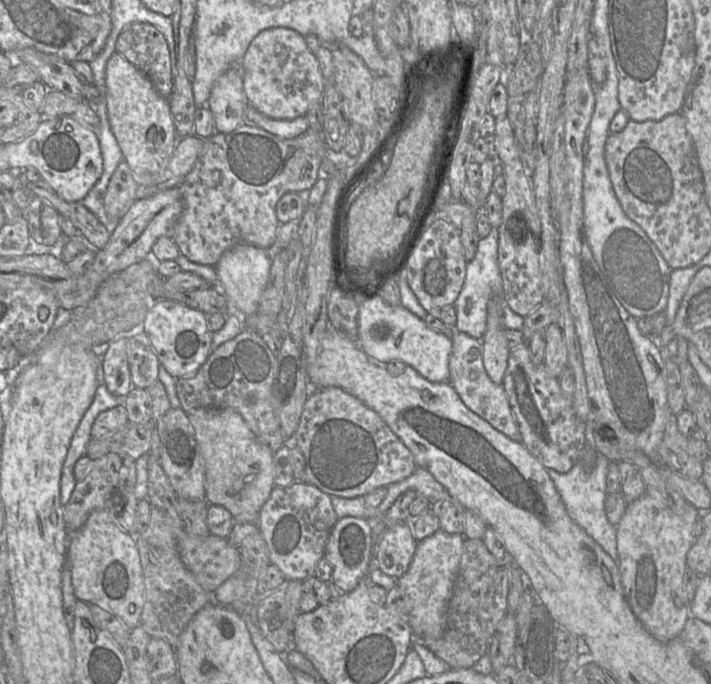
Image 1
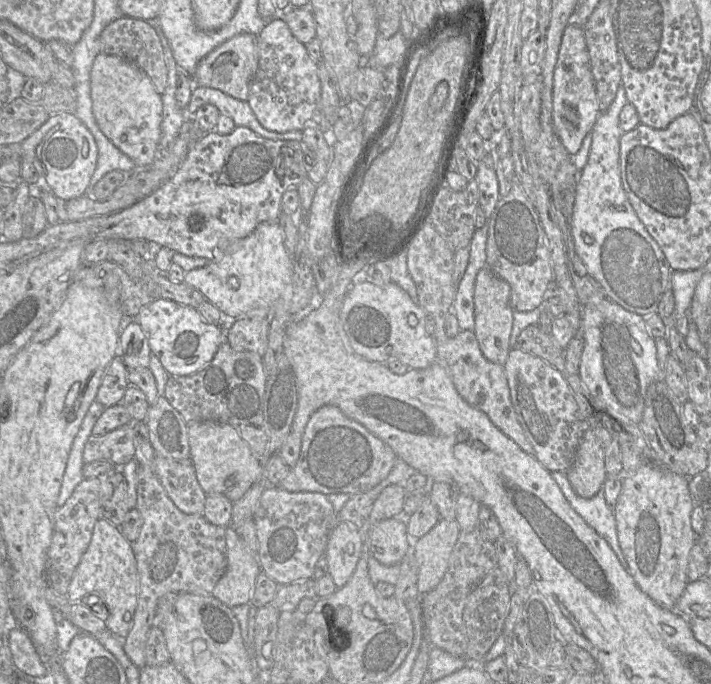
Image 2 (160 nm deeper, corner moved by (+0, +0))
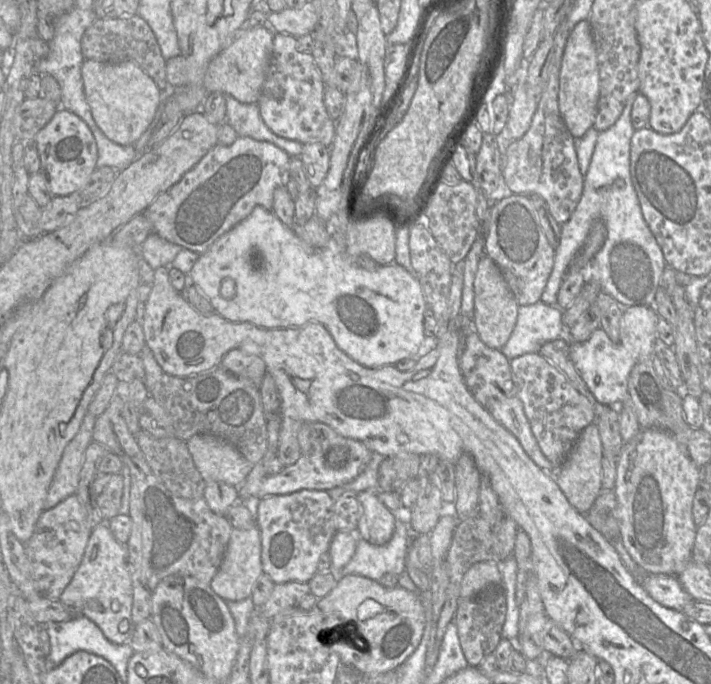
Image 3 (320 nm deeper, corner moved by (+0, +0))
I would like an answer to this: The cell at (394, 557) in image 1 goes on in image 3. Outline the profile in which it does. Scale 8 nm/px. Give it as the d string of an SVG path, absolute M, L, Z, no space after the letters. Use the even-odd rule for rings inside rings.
M379 491L358 492L362 514L355 534L372 545L384 545L393 536L396 518L378 497Z

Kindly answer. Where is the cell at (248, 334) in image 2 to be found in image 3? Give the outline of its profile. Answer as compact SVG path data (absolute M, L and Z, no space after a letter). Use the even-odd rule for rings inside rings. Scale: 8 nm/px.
M240 348L229 350L223 356L220 365L228 372L249 379L258 386L266 374L264 360L259 355L245 353Z

